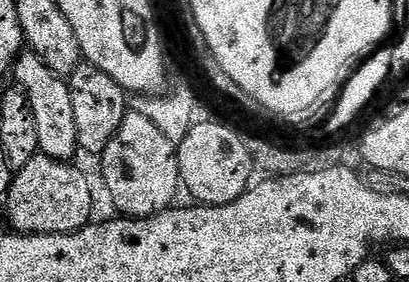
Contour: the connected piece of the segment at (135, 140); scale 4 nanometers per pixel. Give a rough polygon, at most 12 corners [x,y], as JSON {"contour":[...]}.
{"contour":[[126,112],[100,161],[129,219],[164,213],[183,185],[175,145]]}

